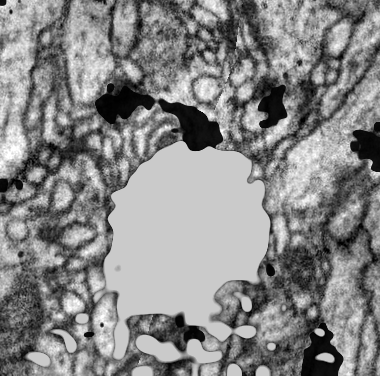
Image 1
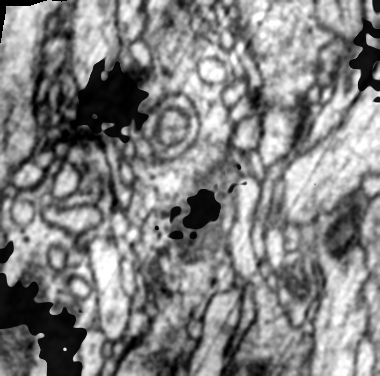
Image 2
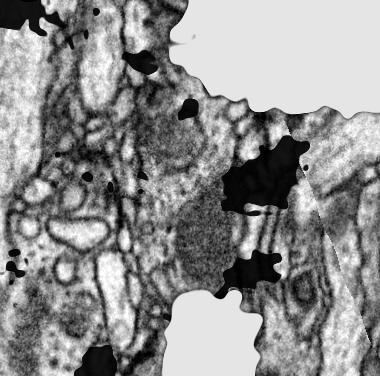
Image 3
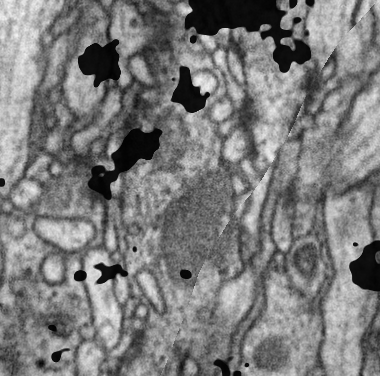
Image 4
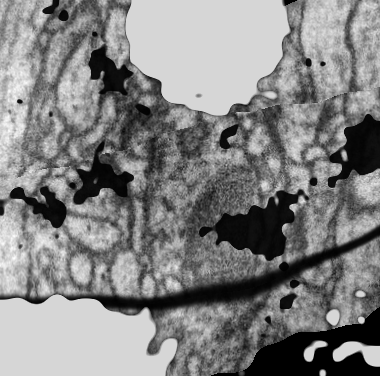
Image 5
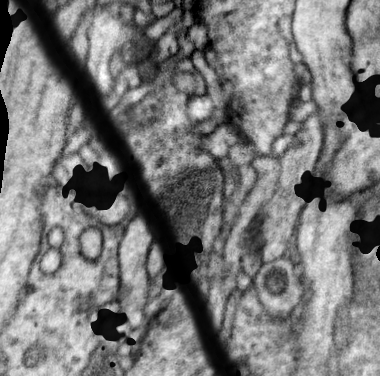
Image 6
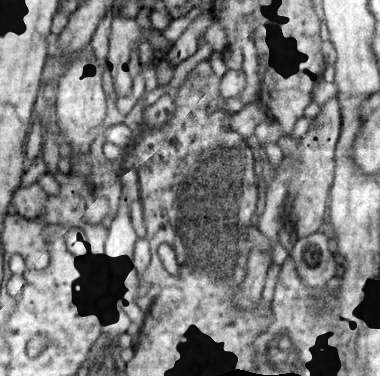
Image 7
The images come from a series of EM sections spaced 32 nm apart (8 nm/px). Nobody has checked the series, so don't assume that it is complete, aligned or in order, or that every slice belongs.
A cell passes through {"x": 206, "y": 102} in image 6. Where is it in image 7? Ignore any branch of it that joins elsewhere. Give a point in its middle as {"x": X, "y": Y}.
{"x": 230, "y": 87}

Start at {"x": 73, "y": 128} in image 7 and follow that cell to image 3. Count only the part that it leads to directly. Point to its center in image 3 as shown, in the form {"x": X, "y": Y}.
{"x": 102, "y": 64}

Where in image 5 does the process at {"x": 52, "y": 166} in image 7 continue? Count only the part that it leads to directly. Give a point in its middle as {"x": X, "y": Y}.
{"x": 50, "y": 147}

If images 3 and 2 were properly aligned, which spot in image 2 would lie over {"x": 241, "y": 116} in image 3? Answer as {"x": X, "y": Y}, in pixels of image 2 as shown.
{"x": 235, "y": 102}

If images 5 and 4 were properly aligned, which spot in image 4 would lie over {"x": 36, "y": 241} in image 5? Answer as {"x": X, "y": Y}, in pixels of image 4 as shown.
{"x": 11, "y": 248}

